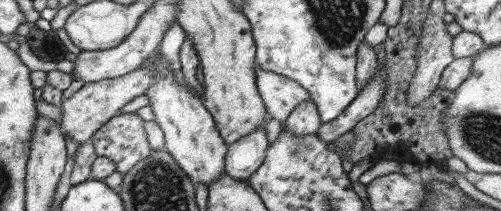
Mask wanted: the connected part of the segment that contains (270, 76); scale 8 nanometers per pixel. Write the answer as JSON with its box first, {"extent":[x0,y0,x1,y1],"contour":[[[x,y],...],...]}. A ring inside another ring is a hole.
{"extent":[255,65,311,123],"contour":[[[255,65],[257,87],[267,114],[281,123],[301,102],[311,100],[310,93],[291,78],[262,70]]]}

